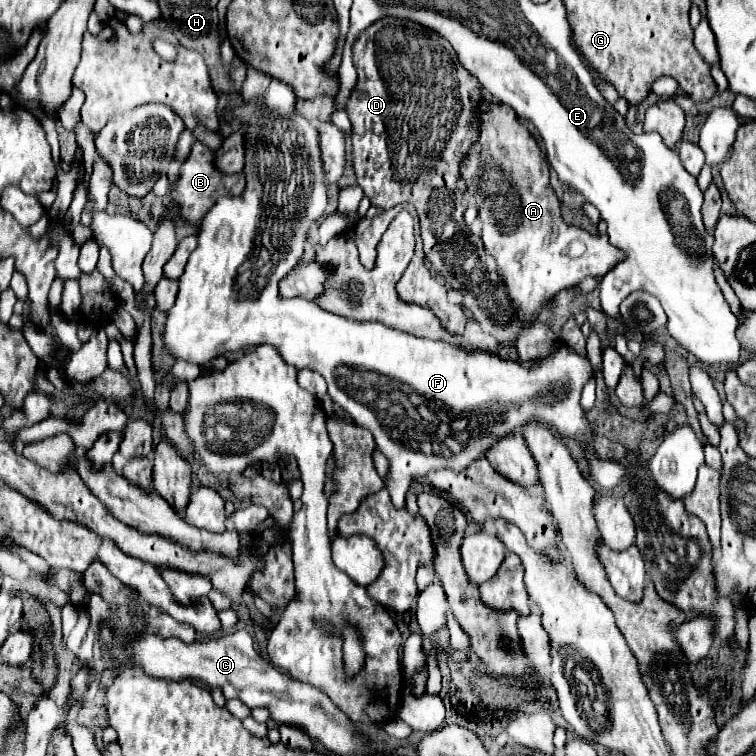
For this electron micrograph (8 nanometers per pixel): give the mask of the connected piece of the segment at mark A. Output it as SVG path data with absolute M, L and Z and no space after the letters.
M486 100L482 110L482 134L478 144L472 146L468 160L464 162L462 180L472 190L480 208L480 220L484 226L482 242L486 252L496 260L496 270L500 282L506 288L508 300L516 308L518 318L524 324L530 324L540 308L560 290L576 286L584 278L596 278L610 272L620 262L620 250L612 246L606 236L594 236L582 228L564 224L560 216L560 200L548 182L548 164L544 154L540 152L530 132L518 122L518 116L512 112L512 108Z

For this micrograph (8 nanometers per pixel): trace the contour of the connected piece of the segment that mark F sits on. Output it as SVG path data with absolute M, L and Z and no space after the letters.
M272 80L266 96L234 110L234 118L246 124L244 174L248 186L242 196L220 198L204 216L198 234L198 248L188 258L184 274L180 276L176 304L166 312L168 320L162 336L166 350L178 360L202 366L204 362L228 352L270 344L288 364L320 372L326 378L332 400L342 406L356 424L374 434L378 450L388 458L384 486L396 508L404 506L406 490L414 478L426 476L432 470L452 470L456 474L464 472L498 440L510 436L512 432L522 432L522 428L530 422L542 422L552 426L558 436L578 440L584 448L590 476L602 490L612 490L622 480L632 476L630 468L600 460L594 450L594 424L586 418L586 412L580 406L582 388L594 378L594 368L588 356L580 356L566 342L554 342L552 356L546 356L542 362L520 364L490 350L466 350L444 340L416 338L380 322L356 322L324 312L310 300L280 296L280 276L284 276L302 256L306 232L326 210L326 186L316 128L302 116L294 114L294 102L296 94L292 88L280 80Z

